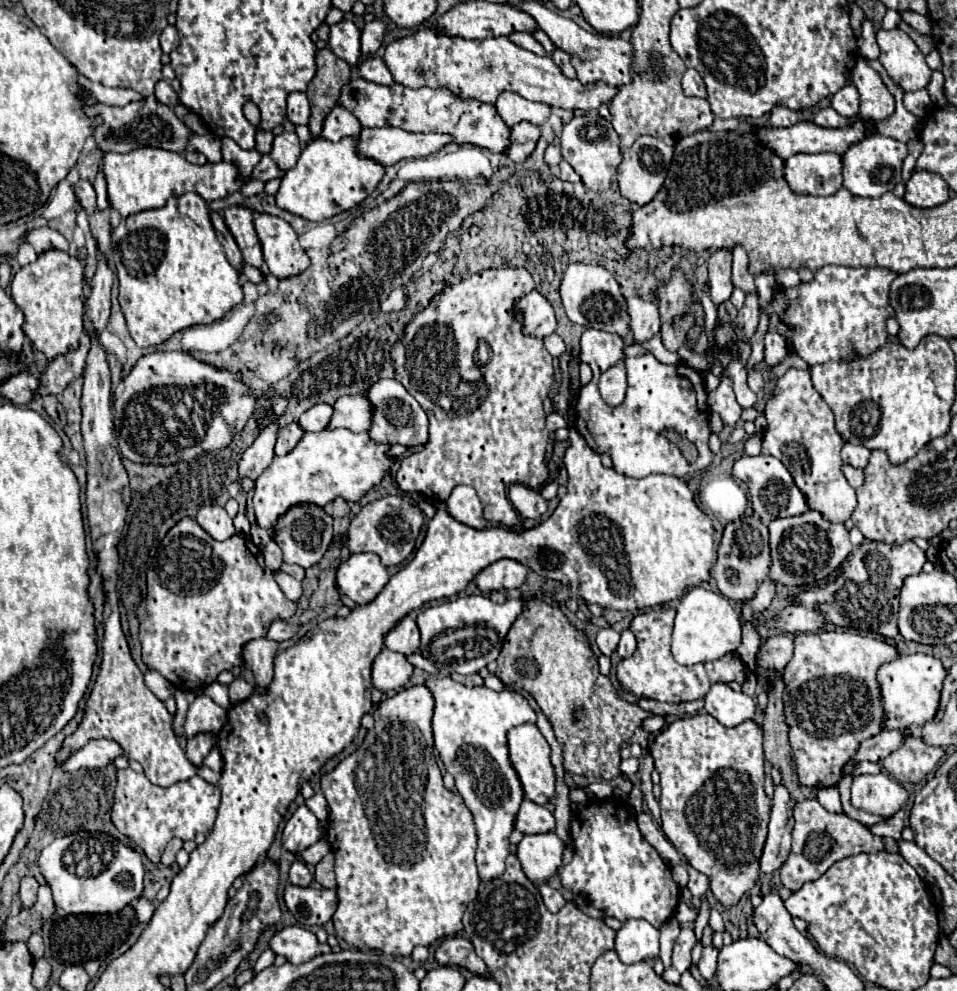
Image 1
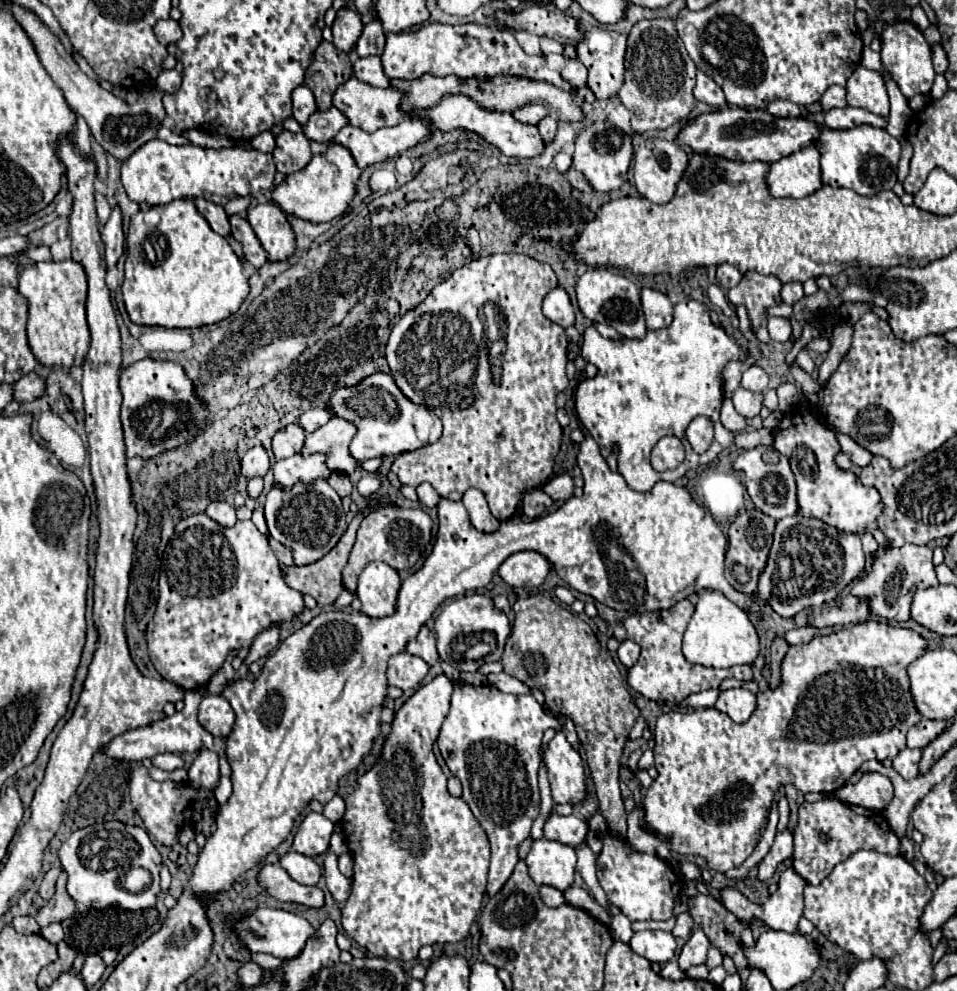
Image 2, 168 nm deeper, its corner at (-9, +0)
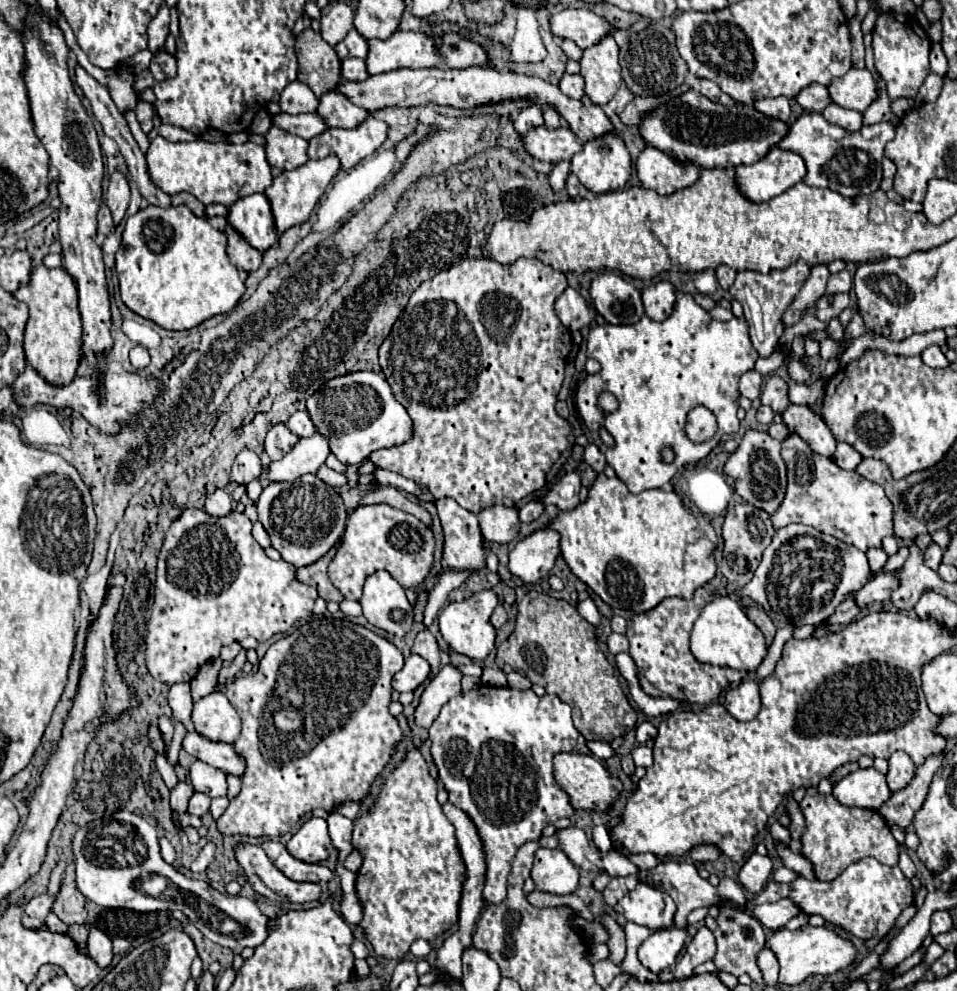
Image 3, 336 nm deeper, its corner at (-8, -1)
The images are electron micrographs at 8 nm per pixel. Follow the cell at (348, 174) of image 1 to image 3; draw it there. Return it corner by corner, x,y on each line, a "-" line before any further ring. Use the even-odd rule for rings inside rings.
328,155
326,159
316,159
316,161
308,161
306,165
294,169
294,171
284,171
280,173
272,185
264,191
264,195
270,201
272,207
272,215
274,215
274,225
278,229
278,233
302,225
308,221
308,217
312,215
316,203
320,201
320,197
324,195
326,187
332,183
334,175
340,171
340,159
336,155

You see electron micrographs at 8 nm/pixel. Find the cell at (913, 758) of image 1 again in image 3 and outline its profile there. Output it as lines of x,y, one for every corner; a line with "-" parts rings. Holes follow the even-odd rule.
896,751
892,757
890,757
890,767
888,767
888,773
886,773
886,781
888,781
888,787
892,791
900,791
904,789
910,779
914,777
914,761
910,759
910,755
902,753
902,751

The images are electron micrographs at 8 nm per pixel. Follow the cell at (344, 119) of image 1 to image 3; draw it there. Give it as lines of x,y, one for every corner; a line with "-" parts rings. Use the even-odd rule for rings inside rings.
280,113
280,115
274,115
274,125
292,135
298,135
306,141
322,135
328,129
326,121
318,113
306,113
306,115

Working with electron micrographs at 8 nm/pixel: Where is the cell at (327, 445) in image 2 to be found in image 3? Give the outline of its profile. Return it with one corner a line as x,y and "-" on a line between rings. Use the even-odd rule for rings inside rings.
318,431
312,437
302,437
282,461
270,465
270,481
294,481
306,473
316,473
330,455
330,439

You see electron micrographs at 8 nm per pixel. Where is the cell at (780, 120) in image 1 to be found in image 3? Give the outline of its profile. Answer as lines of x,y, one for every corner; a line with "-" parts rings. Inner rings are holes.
772,97
772,99
762,99
762,101
756,101
754,107
768,115
768,117
774,117
774,119
780,119
780,121
788,121
790,117
790,103
786,97

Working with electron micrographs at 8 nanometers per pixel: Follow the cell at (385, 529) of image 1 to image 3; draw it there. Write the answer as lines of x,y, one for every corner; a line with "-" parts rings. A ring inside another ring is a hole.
368,505
356,507
350,513
342,547
328,567
328,577
346,599
358,601
362,597
362,585
370,573
388,569
388,573
402,587
418,587
428,575
432,561
434,535
428,525
424,525
414,515
408,515
390,505

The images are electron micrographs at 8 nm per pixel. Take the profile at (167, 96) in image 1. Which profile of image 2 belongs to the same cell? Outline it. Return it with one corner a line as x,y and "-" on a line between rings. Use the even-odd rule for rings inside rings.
163,70
159,76
157,76
157,86
163,90
163,92
177,92
179,86
181,86
181,74
177,70

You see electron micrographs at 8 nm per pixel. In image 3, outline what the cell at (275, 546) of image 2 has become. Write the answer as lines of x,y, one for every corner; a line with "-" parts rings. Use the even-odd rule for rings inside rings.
256,521
254,523
254,539
264,547
264,549
268,549
268,547
272,547
272,543
270,543
270,537
268,537
268,533
264,531
264,527
262,527
262,523
260,521

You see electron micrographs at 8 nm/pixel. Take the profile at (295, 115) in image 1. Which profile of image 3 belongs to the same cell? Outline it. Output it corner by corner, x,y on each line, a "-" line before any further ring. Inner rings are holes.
294,81
282,91
280,107
288,115
314,113
318,109
318,99
314,97
314,93
310,93
310,87
302,85
300,81

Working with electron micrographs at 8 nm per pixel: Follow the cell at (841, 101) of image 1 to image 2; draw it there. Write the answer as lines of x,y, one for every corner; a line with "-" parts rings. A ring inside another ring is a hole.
831,86
831,88
827,88
827,92
821,96
819,104
823,106
823,110
845,108
845,106
847,106
847,100
845,100
845,88
843,88
843,86

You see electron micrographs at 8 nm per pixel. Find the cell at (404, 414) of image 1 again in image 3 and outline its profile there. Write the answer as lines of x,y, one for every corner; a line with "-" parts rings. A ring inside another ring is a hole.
358,371
336,377
306,401
310,419
318,433
330,437
332,453
346,465
364,463
370,453
406,443
414,435
414,421
408,411
394,399
392,389
382,373

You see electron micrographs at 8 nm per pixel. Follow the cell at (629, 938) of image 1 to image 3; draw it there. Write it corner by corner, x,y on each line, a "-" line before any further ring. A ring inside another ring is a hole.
670,929
670,931
656,931
638,947
640,963
650,969
652,973
660,973
676,963
678,953
684,947
686,929

